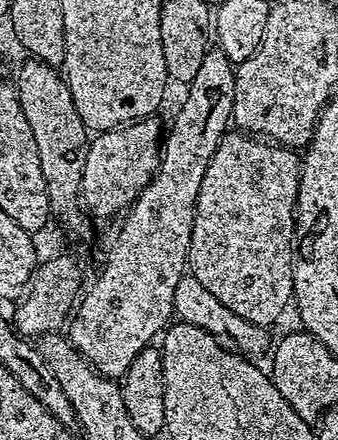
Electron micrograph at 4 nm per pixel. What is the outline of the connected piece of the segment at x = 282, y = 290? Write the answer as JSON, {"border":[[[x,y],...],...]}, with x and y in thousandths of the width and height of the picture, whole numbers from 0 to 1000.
{"border":[[[680,300],[657,316],[657,327],[639,336],[627,364],[615,373],[615,391],[604,391],[604,409],[592,409],[592,436],[580,455],[574,475],[574,498],[568,500],[568,536],[562,539],[562,575],[556,580],[556,614],[663,700],[675,700],[722,727],[734,727],[760,741],[796,743],[799,732],[811,732],[834,714],[834,702],[864,686],[867,641],[858,634],[864,611],[864,577],[846,570],[846,539],[855,543],[870,511],[870,491],[876,484],[876,443],[882,439],[882,391],[888,384],[888,359],[867,339],[802,327],[763,309],[743,309],[725,300]]]}

